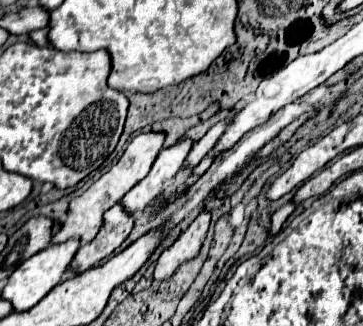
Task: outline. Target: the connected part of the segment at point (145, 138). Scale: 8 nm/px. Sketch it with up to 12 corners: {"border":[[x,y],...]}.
{"border":[[137,134],[119,162],[69,204],[51,244],[87,244],[155,162],[165,136]]}

